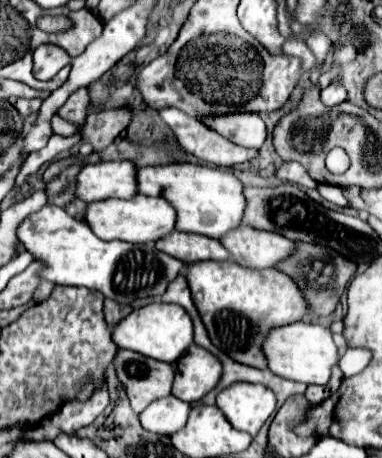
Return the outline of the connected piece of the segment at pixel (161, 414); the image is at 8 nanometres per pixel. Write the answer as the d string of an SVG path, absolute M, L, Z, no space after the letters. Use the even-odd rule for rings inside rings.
M162 397L156 399L140 413L140 423L146 431L158 433L158 435L172 435L176 429L184 427L184 421L188 419L190 405L176 399L176 397Z

